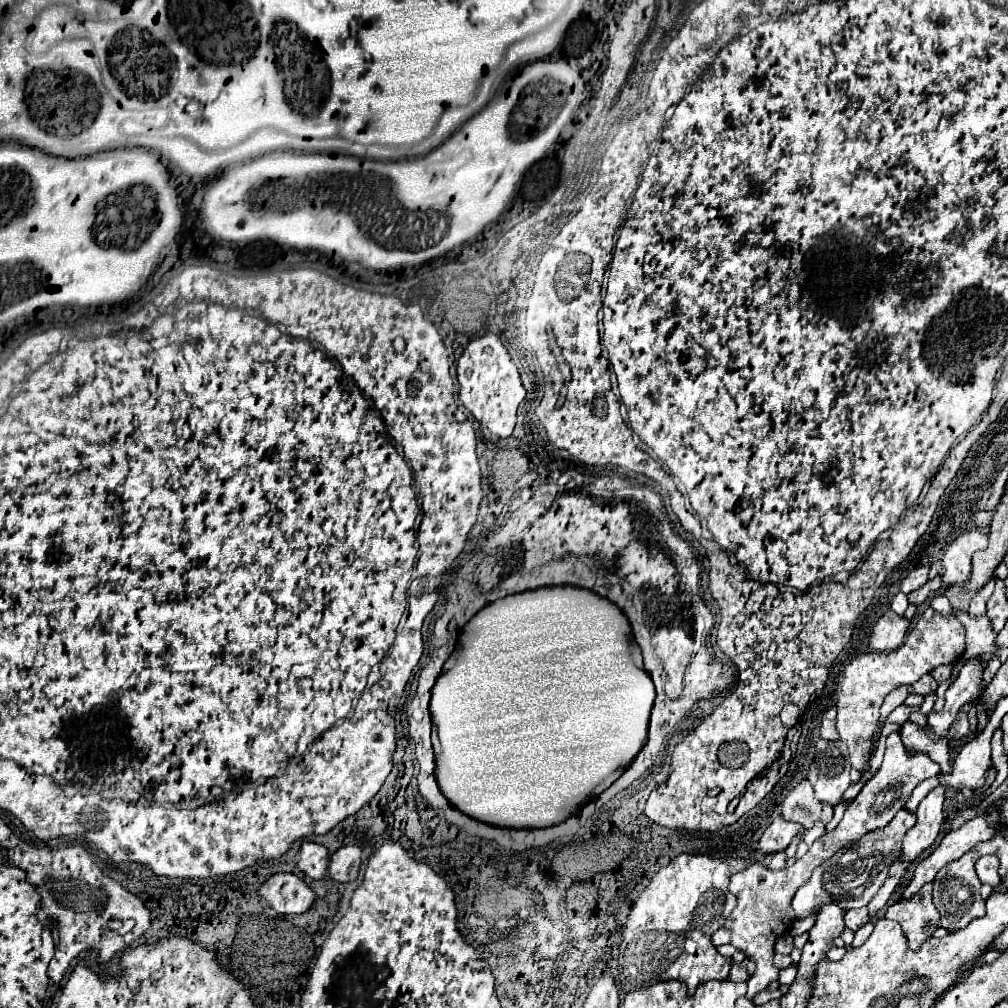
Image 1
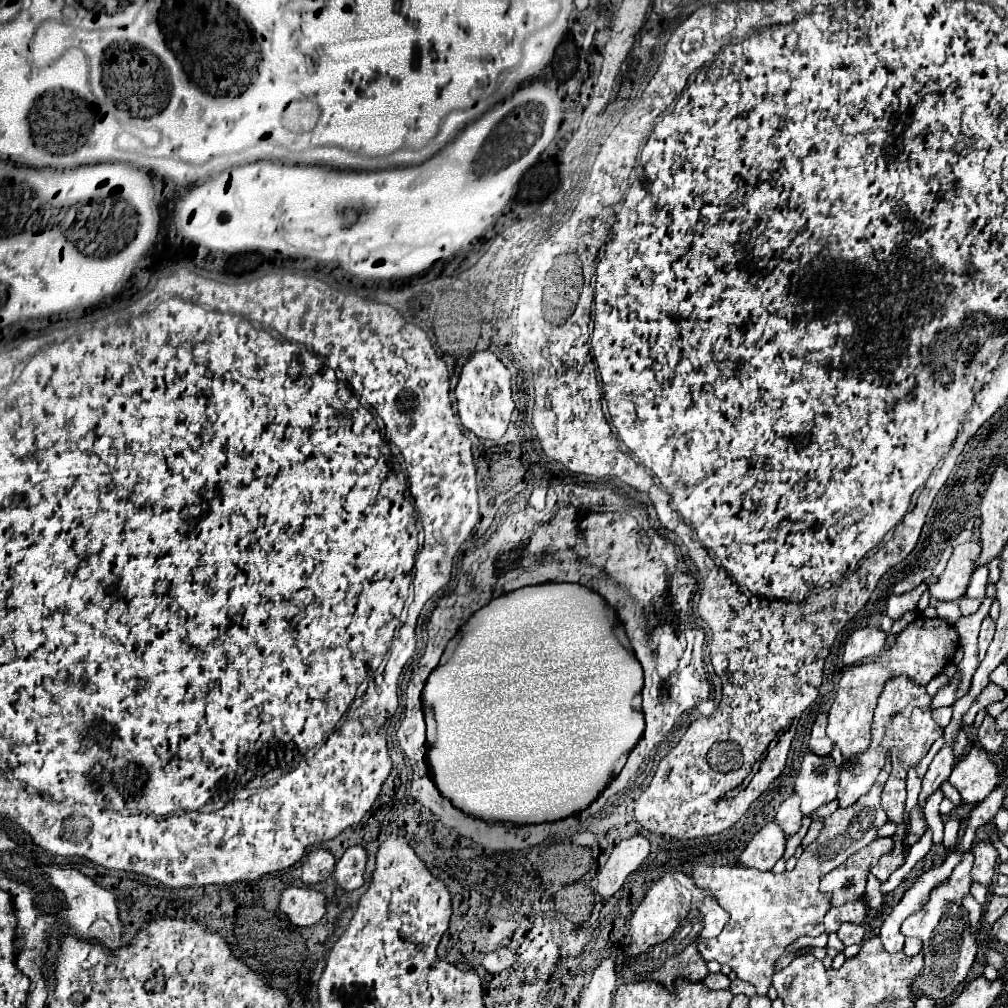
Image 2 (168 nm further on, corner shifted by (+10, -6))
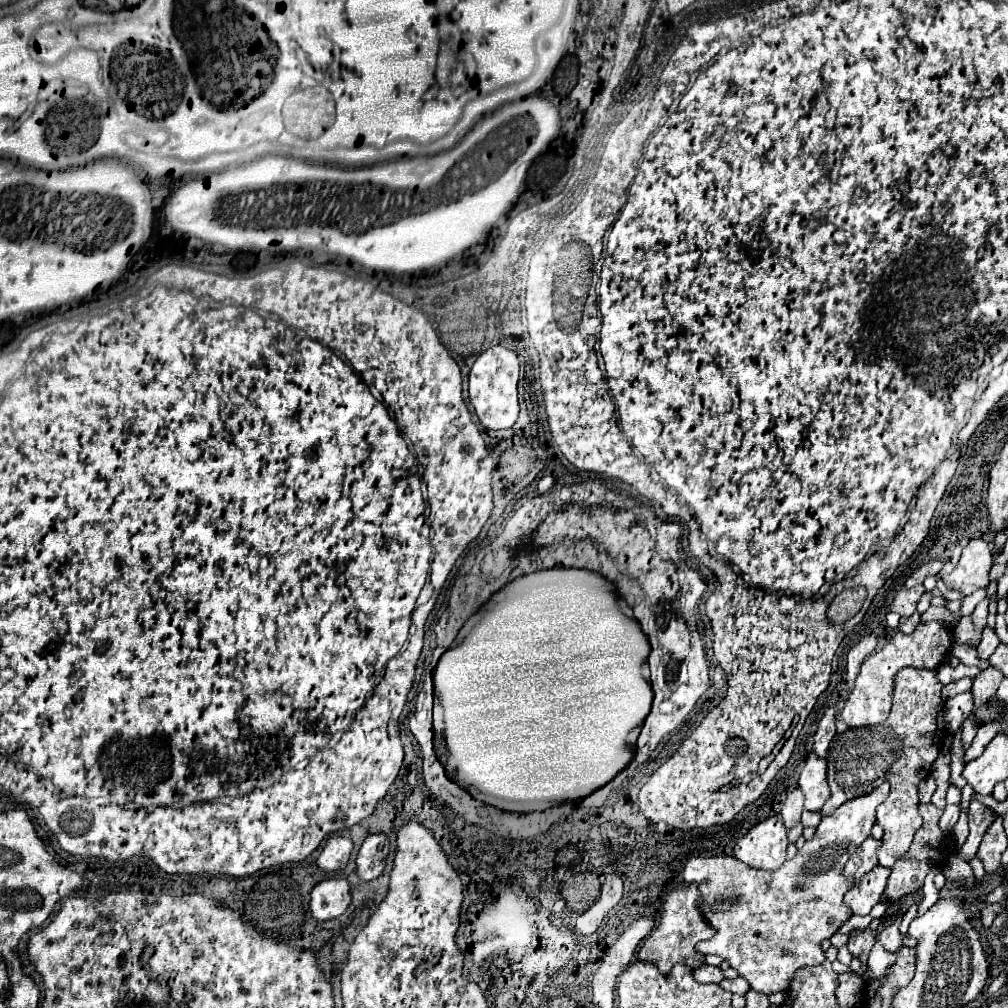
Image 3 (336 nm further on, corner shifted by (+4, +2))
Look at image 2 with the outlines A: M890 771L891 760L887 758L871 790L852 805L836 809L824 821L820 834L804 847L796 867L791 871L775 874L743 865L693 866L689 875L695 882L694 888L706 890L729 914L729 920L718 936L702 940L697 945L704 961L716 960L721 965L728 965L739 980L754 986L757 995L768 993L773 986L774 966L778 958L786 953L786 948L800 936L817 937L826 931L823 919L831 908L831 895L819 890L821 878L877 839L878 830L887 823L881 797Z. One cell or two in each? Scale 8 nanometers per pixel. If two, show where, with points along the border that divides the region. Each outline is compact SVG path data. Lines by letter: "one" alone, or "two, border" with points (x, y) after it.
A: one

